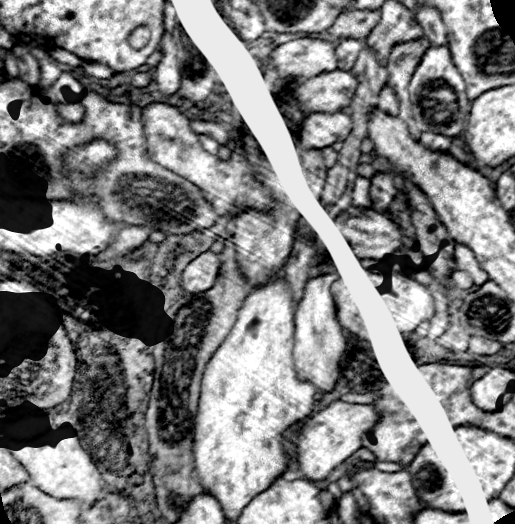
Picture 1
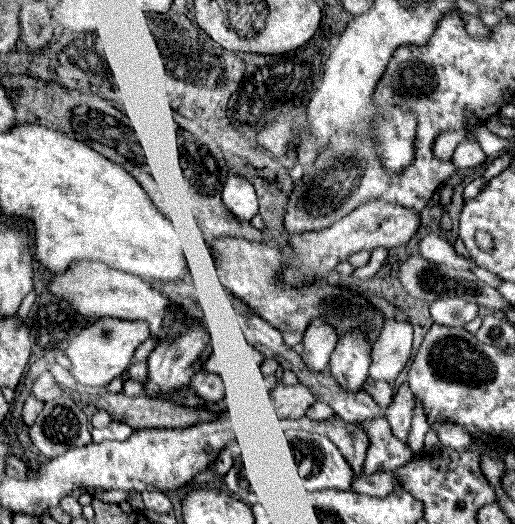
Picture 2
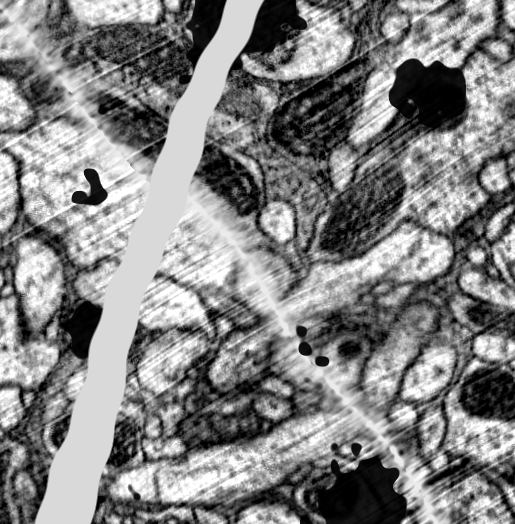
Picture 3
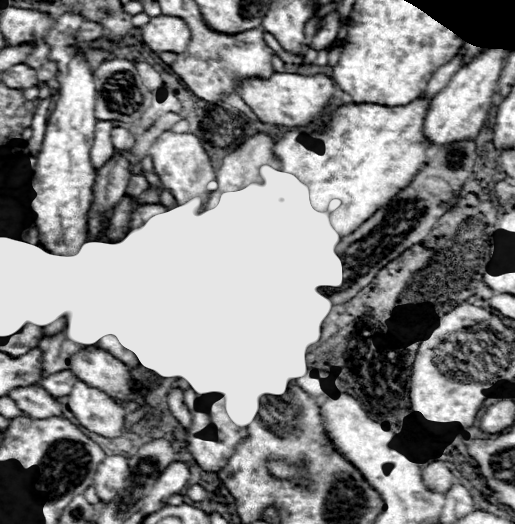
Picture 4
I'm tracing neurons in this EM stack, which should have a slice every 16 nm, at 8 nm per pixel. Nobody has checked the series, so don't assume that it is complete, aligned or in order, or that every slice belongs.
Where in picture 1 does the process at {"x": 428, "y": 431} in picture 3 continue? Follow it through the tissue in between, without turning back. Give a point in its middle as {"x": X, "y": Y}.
{"x": 356, "y": 22}

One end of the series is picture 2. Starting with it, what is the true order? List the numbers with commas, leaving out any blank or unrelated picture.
2, 1, 4, 3

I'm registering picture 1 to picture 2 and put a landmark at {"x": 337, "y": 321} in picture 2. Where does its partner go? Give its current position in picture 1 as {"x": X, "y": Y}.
{"x": 299, "y": 120}

